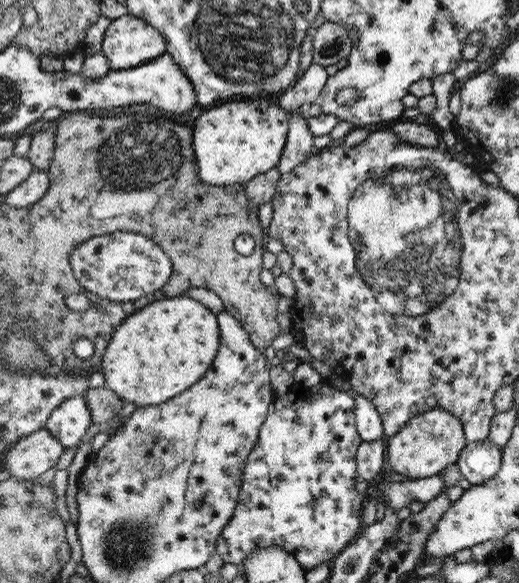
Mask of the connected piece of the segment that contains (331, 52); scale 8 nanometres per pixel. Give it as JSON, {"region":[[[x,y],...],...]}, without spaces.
{"region":[[[325,21],[323,25],[319,26],[313,39],[313,62],[327,68],[336,65],[343,59],[347,59],[352,49],[352,41],[349,38],[348,30],[349,27],[341,23],[333,23],[333,21]]]}

